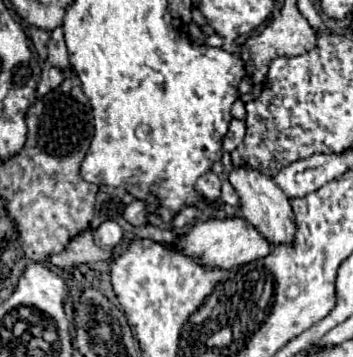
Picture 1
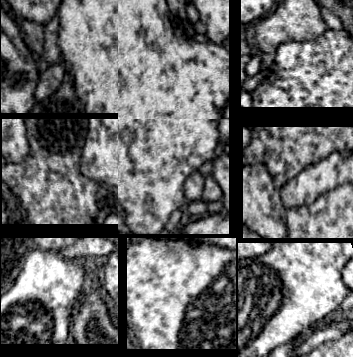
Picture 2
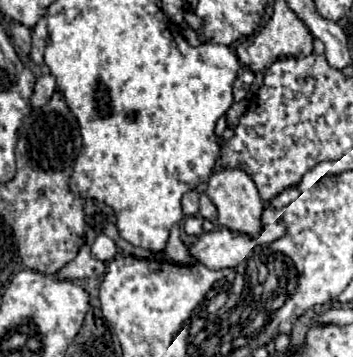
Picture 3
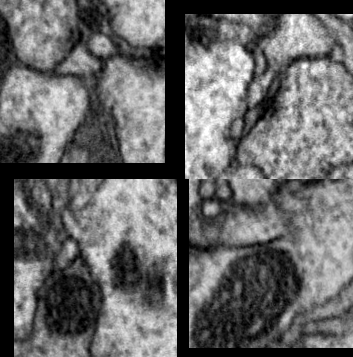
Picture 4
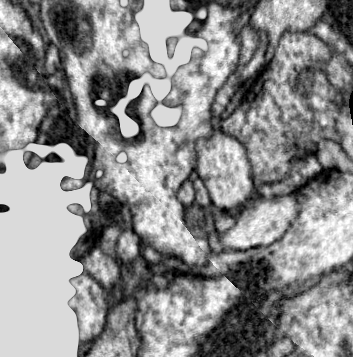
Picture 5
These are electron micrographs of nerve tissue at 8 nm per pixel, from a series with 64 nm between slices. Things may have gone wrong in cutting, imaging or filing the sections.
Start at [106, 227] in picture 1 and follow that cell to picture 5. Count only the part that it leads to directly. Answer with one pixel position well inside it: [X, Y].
[130, 244]

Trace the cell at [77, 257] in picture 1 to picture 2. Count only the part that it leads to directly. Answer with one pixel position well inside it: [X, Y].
[92, 244]

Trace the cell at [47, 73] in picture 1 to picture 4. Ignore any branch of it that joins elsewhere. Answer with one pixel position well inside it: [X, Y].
[70, 250]

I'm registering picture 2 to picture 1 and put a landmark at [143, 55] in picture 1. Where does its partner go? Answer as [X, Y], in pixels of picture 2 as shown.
[140, 52]

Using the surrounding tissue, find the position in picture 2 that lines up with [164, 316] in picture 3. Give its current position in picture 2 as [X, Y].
[178, 292]

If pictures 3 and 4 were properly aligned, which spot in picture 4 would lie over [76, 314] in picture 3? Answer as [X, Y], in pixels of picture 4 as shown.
[74, 110]

